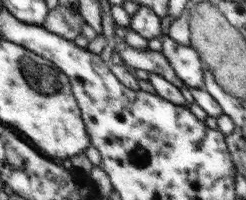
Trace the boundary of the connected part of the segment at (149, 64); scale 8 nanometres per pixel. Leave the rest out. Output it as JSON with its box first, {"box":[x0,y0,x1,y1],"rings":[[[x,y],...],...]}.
{"box":[113,41,186,88],"rings":[[[117,41],[113,55],[113,61],[130,65],[134,69],[143,69],[150,74],[162,76],[166,81],[178,88],[186,86],[185,83],[174,73],[172,65],[160,51],[138,50],[131,47],[127,42]]]}

